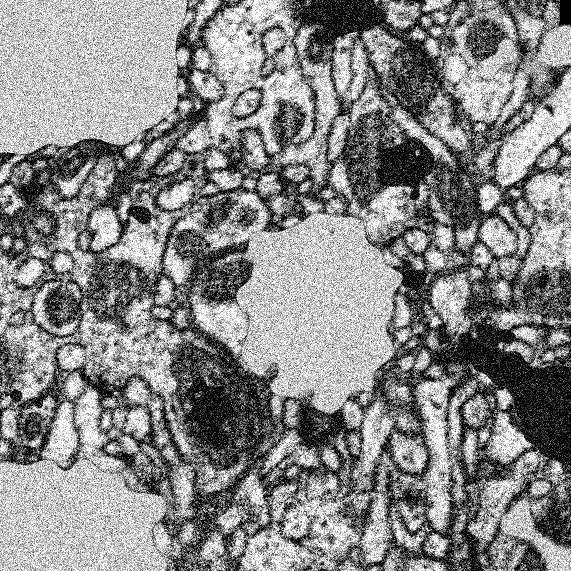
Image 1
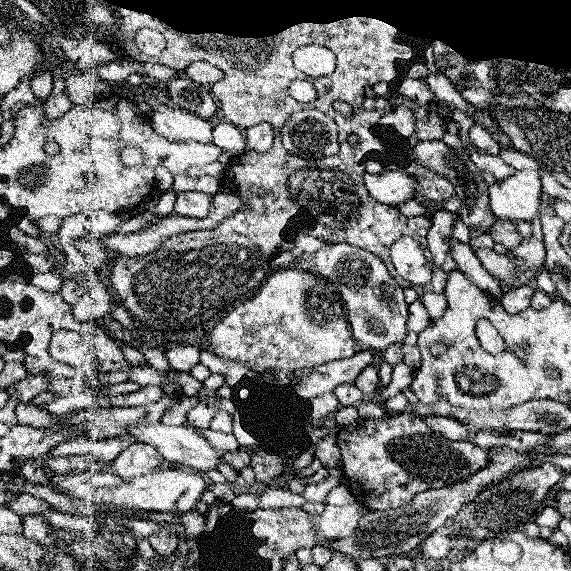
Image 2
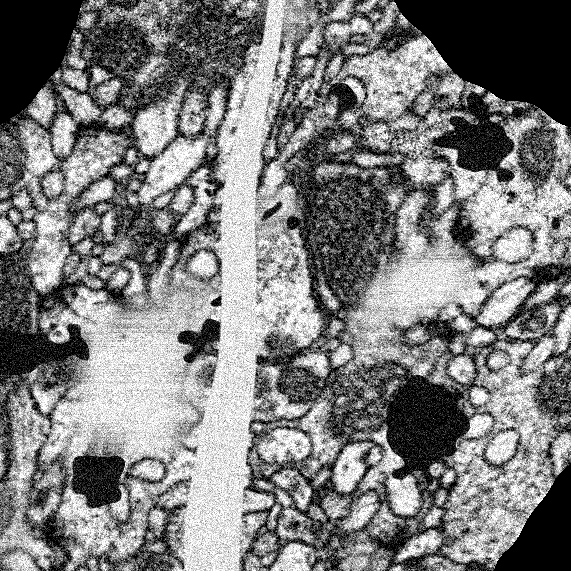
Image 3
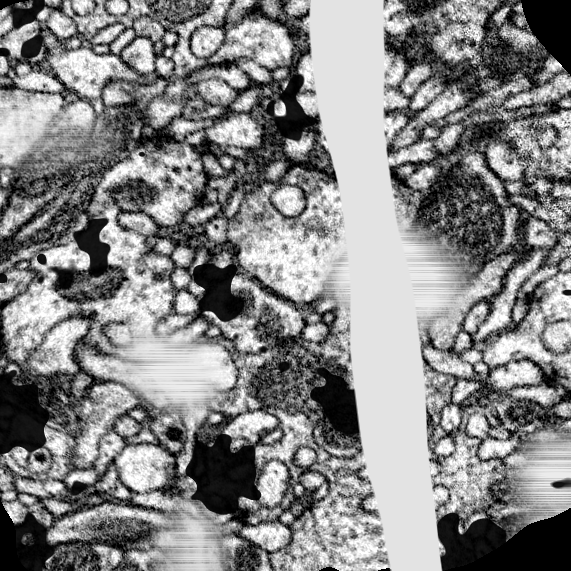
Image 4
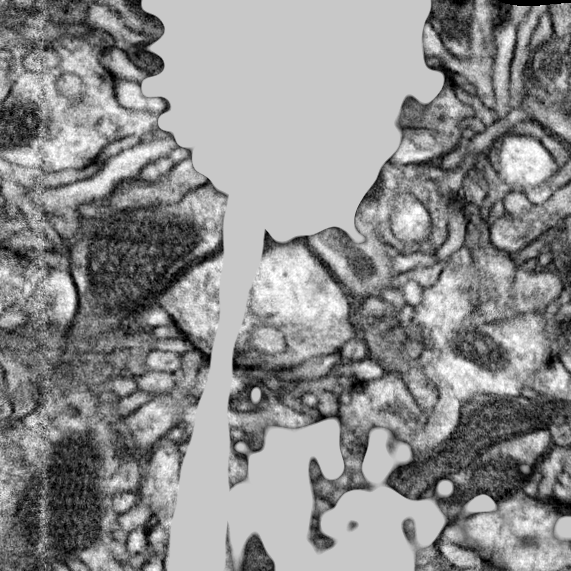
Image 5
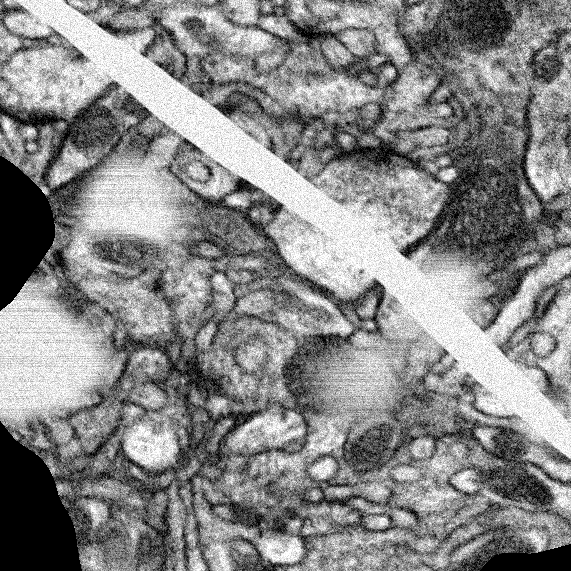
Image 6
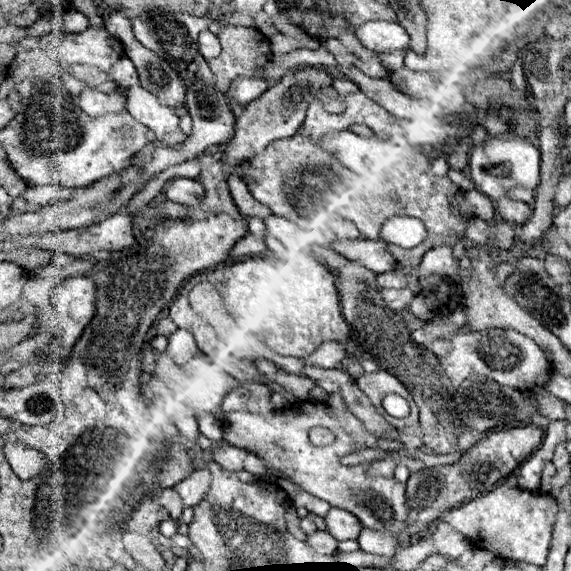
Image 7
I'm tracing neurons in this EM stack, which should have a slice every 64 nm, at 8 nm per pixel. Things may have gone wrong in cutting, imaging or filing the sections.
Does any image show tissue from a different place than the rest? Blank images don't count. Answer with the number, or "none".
none

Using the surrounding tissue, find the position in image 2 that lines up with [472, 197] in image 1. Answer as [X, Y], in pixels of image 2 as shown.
[376, 555]

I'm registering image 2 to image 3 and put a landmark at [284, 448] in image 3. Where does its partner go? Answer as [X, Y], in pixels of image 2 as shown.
[414, 259]

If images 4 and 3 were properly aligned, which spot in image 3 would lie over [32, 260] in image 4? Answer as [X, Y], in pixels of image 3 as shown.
[39, 472]

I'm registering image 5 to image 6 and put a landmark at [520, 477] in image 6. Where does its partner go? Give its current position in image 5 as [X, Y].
[149, 22]

